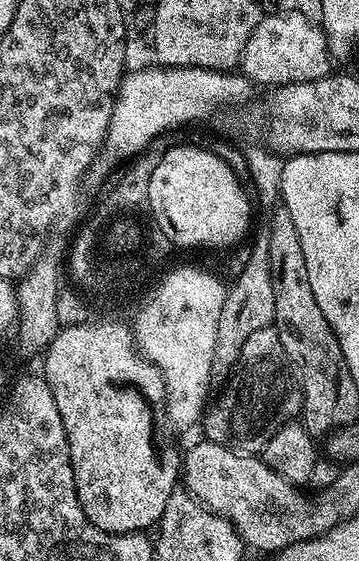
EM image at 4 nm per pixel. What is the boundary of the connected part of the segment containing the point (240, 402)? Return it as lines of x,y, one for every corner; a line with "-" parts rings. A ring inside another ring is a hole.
273,327
253,331
249,339
239,349
239,355
230,366
231,374
219,393
219,398
212,400
206,406
201,417
203,425
202,436
206,440
217,443
226,449
233,449
237,453
255,455
262,451
269,439
282,425
288,424
292,419
298,418
303,412
303,390
292,370
291,362
285,355
285,347
281,347
279,333

